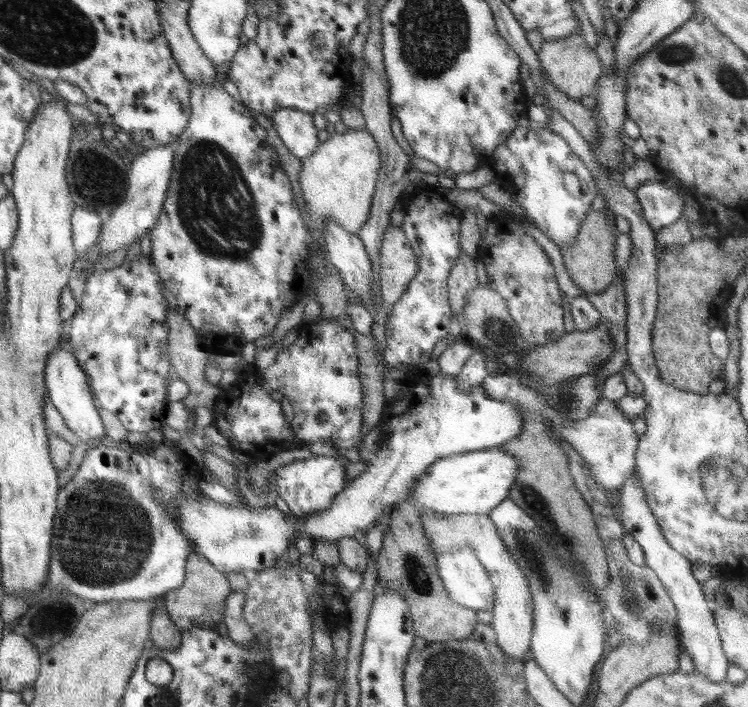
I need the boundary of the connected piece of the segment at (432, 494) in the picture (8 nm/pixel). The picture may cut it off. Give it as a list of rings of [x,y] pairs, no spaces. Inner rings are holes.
[[[490,446],[484,450],[462,452],[460,454],[450,454],[446,458],[434,462],[424,476],[412,486],[410,502],[420,510],[430,510],[434,513],[444,515],[459,514],[490,514],[493,508],[496,508],[503,500],[508,498],[510,488],[516,482],[518,474],[518,461],[512,457],[508,451],[500,447]]]

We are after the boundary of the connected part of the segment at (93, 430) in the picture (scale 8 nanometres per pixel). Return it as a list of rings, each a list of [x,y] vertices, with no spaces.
[[[59,347],[54,353],[48,354],[46,358],[46,368],[44,368],[44,379],[46,379],[47,393],[56,410],[62,414],[68,430],[74,432],[82,444],[88,442],[95,447],[100,445],[100,440],[106,436],[106,430],[100,415],[98,415],[98,406],[94,401],[92,390],[88,384],[88,379],[84,371],[78,366],[78,361],[70,352]]]

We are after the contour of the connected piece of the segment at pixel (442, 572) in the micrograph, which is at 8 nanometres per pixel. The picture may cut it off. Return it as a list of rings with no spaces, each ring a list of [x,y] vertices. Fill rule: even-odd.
[[[430,544],[435,560],[437,560],[440,579],[444,584],[448,597],[461,606],[470,610],[492,611],[495,601],[494,586],[490,583],[486,570],[480,565],[472,547],[458,544],[457,550],[452,553],[440,553]]]

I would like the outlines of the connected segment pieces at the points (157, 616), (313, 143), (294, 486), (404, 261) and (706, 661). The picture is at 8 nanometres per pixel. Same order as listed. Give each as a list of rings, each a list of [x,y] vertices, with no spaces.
[[[160,598],[160,601],[155,604],[151,617],[151,629],[149,638],[157,647],[174,650],[180,647],[182,643],[181,629],[176,627],[167,614],[165,604]]]
[[[281,109],[270,116],[284,146],[299,159],[310,156],[320,145],[313,114]]]
[[[344,455],[323,456],[293,461],[280,466],[274,474],[277,476],[279,496],[288,504],[290,512],[298,517],[328,509],[336,494],[346,486],[346,468],[350,460]]]
[[[390,224],[380,245],[383,308],[387,315],[418,272],[417,258],[401,227]]]
[[[632,472],[630,477],[624,480],[618,493],[620,494],[620,503],[617,507],[622,511],[620,522],[624,533],[633,536],[634,541],[640,544],[645,555],[645,565],[656,574],[666,594],[673,602],[682,635],[681,642],[686,654],[692,659],[695,670],[704,674],[710,682],[720,683],[725,681],[730,662],[721,646],[719,632],[715,626],[712,604],[708,604],[702,590],[702,584],[694,578],[692,566],[682,554],[670,547],[670,544],[662,536],[658,528],[658,521],[656,521],[656,517],[649,509],[650,506],[646,503],[642,481],[638,481],[636,473]]]

